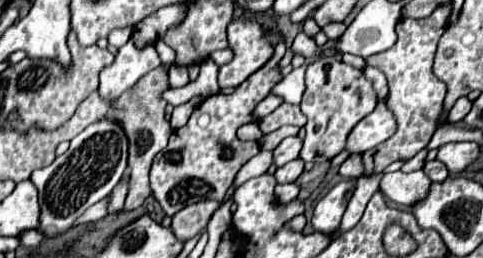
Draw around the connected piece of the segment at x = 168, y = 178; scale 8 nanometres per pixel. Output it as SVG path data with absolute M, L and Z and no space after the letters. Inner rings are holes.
M281 39L275 45L275 55L269 59L265 67L253 73L231 95L207 97L193 111L187 125L181 129L175 129L169 139L169 145L155 155L151 165L151 191L165 215L173 217L183 207L191 203L207 201L207 199L223 201L239 169L261 151L257 141L239 141L237 129L243 123L257 121L253 117L257 103L261 103L267 97L269 89L273 89L283 79L279 69L279 61L283 59L283 55L285 55L285 41ZM203 117L207 117L207 121Z

